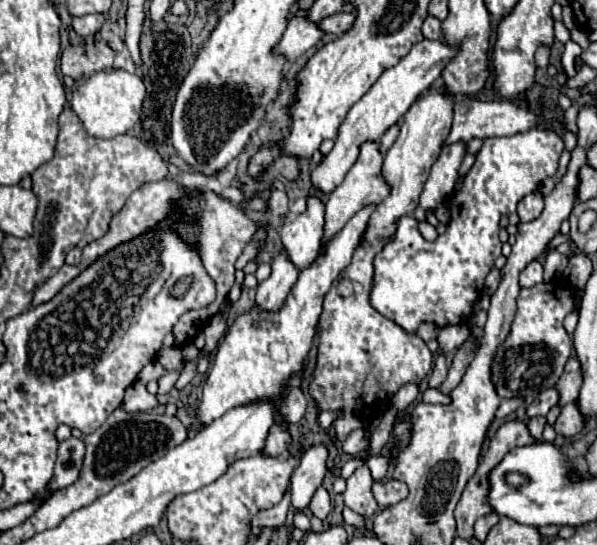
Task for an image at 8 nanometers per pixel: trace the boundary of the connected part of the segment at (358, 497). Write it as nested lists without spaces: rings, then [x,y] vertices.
[[[364,459],[364,465],[358,467],[352,477],[346,481],[346,491],[344,491],[344,503],[346,507],[350,507],[352,511],[364,515],[364,517],[370,517],[376,513],[378,509],[378,503],[376,499],[372,497],[372,475],[370,475],[370,469],[366,465],[366,459]]]

